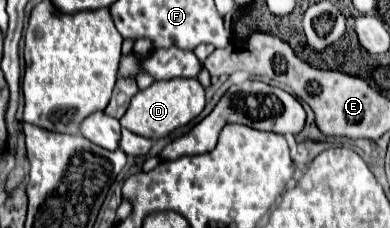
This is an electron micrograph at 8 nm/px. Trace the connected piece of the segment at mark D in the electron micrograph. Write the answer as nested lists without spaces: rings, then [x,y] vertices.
[[[173,78],[169,82],[153,82],[147,90],[139,90],[125,116],[121,118],[121,126],[131,130],[133,134],[145,138],[165,138],[175,128],[189,124],[195,116],[199,116],[205,108],[205,88],[199,84],[197,78]]]

